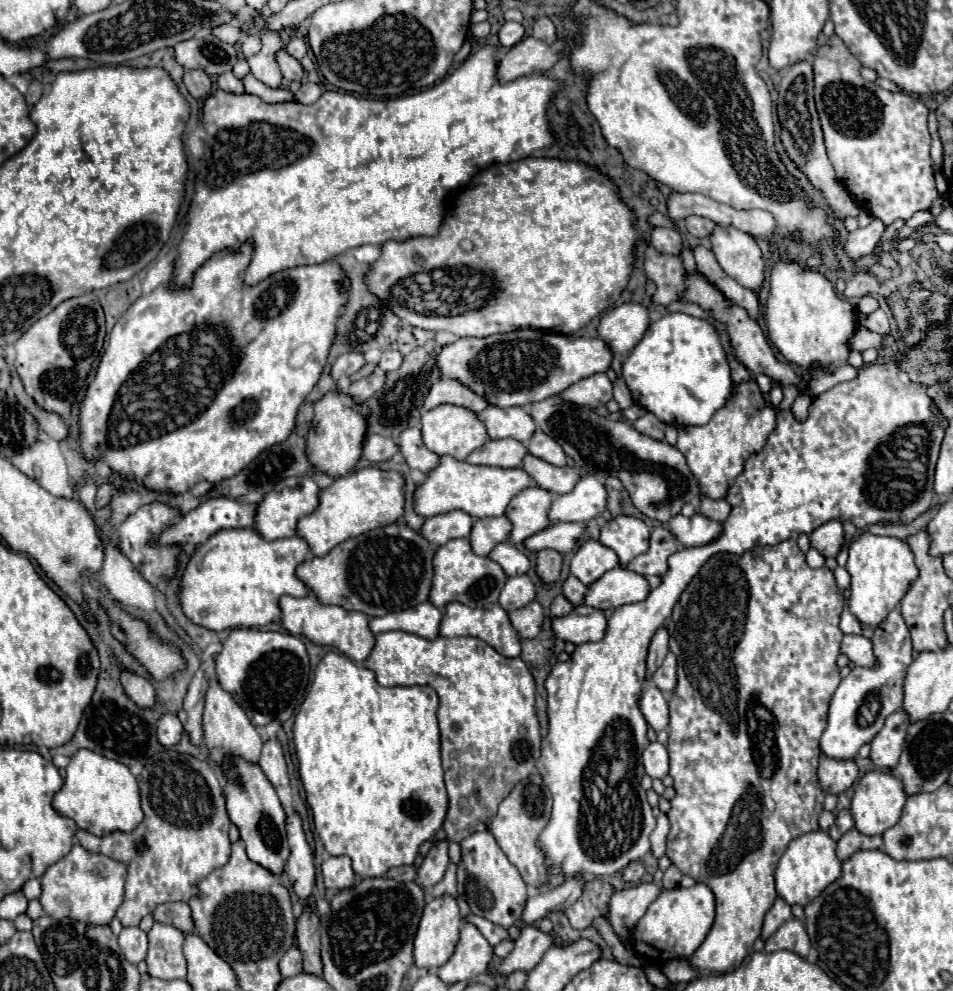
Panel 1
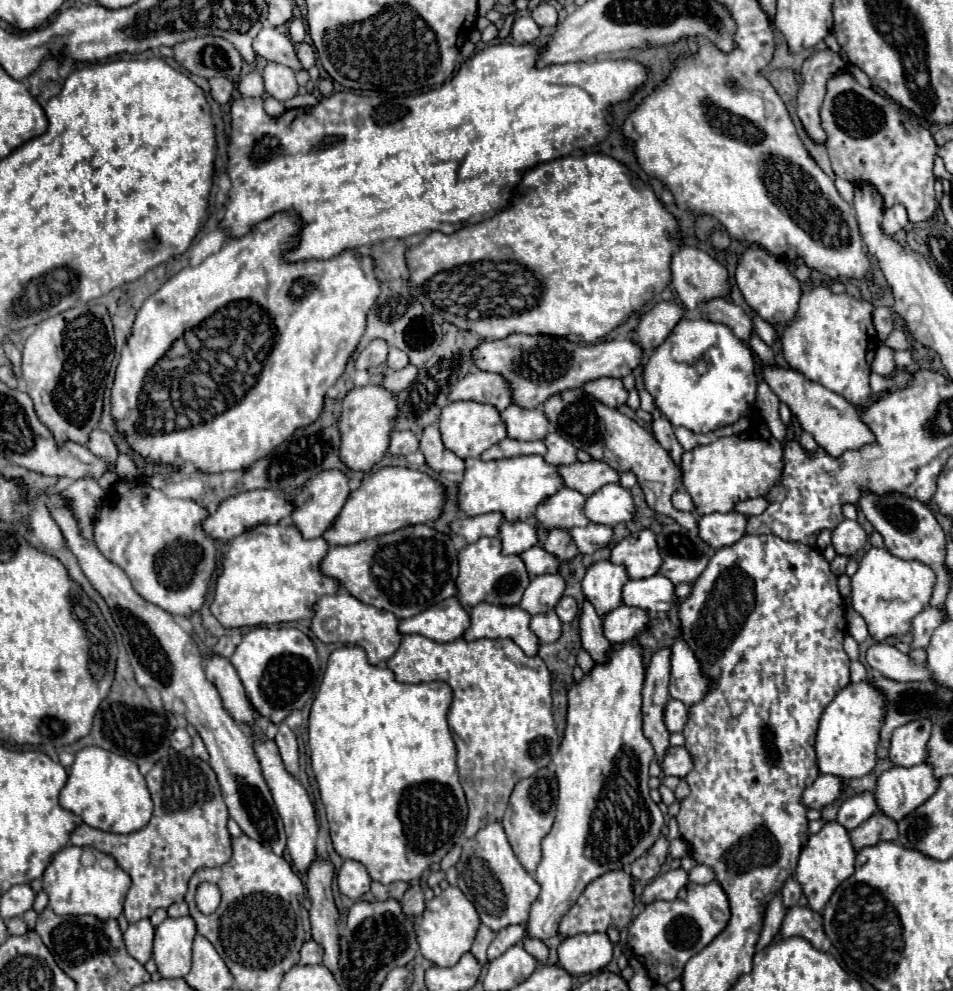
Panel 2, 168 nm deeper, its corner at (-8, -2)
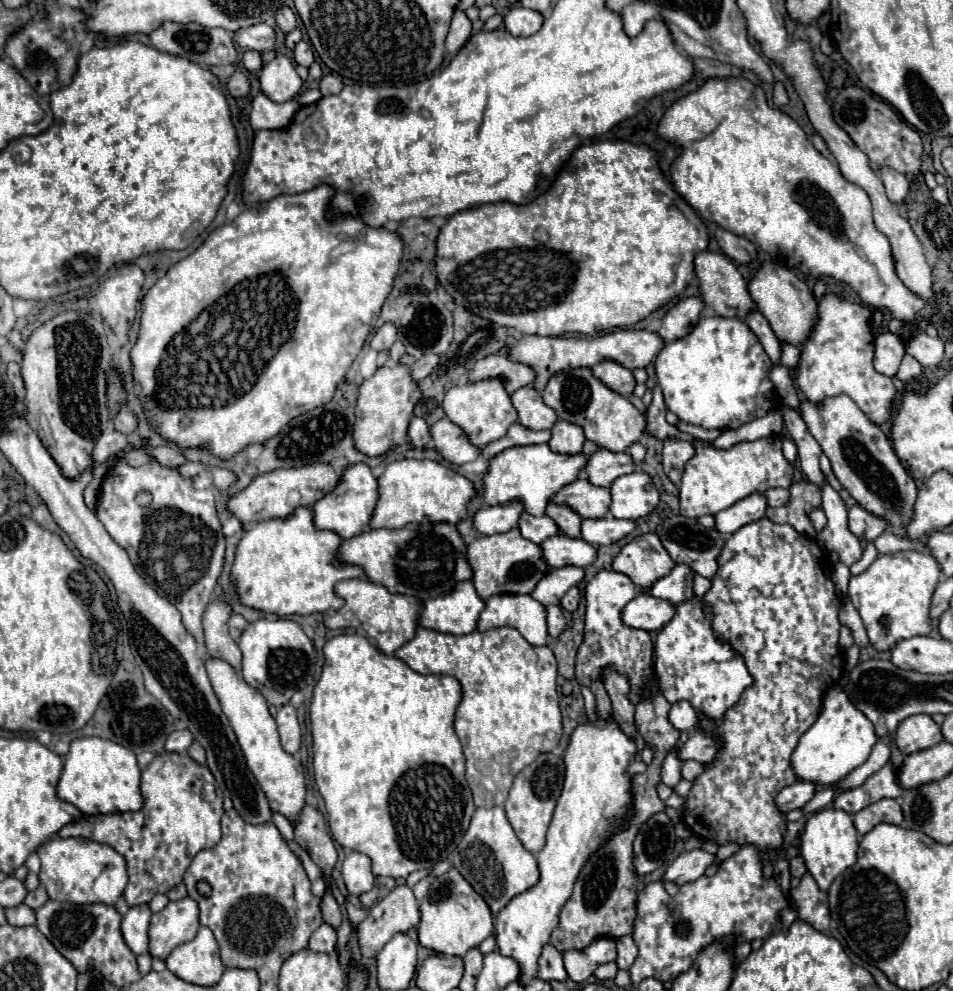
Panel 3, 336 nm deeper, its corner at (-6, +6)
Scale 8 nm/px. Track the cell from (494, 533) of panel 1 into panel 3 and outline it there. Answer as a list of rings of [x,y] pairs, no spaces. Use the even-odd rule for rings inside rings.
[[[526,512],[520,514],[518,530],[520,530],[520,534],[522,534],[526,540],[532,540],[534,544],[540,544],[542,540],[558,534],[556,524],[554,524],[548,516],[536,518],[536,516],[530,516],[530,514],[526,514]]]

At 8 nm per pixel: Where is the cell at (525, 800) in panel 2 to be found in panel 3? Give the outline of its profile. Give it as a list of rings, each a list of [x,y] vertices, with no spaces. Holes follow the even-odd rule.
[[[546,752],[538,756],[532,764],[528,764],[520,774],[516,774],[514,784],[510,788],[510,796],[504,804],[508,822],[512,824],[516,836],[520,838],[522,846],[536,854],[546,842],[546,830],[552,820],[552,812],[556,806],[556,800],[562,792],[562,782],[564,782],[564,764],[562,758],[554,752]]]

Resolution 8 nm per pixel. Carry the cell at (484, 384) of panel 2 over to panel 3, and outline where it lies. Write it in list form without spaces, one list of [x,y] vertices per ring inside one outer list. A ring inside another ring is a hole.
[[[502,350],[500,354],[486,356],[484,360],[478,360],[470,368],[468,382],[474,384],[474,382],[480,382],[480,380],[490,380],[490,378],[504,380],[506,392],[514,394],[518,388],[534,382],[534,372],[530,372],[530,368],[526,368],[526,364],[518,364],[518,362],[508,360],[506,352]]]

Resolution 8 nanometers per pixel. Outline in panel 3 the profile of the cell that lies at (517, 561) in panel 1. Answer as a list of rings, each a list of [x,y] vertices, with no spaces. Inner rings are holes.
[[[550,536],[540,544],[542,556],[550,568],[562,566],[588,566],[596,558],[596,548],[586,544],[582,538],[568,538],[568,536]]]

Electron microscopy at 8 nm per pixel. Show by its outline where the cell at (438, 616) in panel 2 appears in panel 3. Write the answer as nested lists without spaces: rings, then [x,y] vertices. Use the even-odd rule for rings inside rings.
[[[466,580],[456,584],[450,594],[422,602],[418,624],[436,632],[470,634],[476,630],[476,620],[482,608],[484,602],[474,592],[472,582]]]

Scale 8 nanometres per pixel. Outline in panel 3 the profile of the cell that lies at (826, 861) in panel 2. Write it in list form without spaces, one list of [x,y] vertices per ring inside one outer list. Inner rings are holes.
[[[824,808],[808,818],[804,834],[800,838],[800,856],[804,858],[808,872],[814,876],[822,892],[830,888],[830,884],[838,874],[842,874],[856,862],[856,852],[858,852],[858,832],[852,824],[850,814],[834,808]]]

